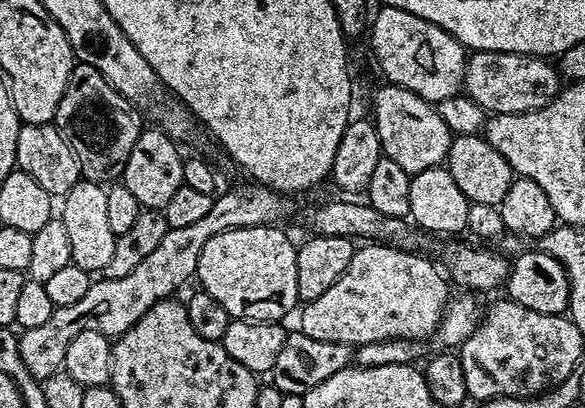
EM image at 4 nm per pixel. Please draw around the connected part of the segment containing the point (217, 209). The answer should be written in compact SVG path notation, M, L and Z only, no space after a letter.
M246 183L243 189L230 189L227 193L219 192L214 197L212 208L192 227L176 227L170 229L160 239L160 247L132 271L132 275L124 275L124 279L98 279L89 287L86 294L76 303L68 307L57 307L50 319L40 327L21 330L18 337L18 350L24 367L39 383L47 381L53 373L59 372L64 363L64 355L68 355L68 343L80 335L85 329L95 329L105 337L117 339L129 329L157 301L165 301L186 280L193 278L198 272L200 251L204 251L204 243L212 239L212 235L220 235L226 229L243 229L257 225L273 226L281 217L290 218L295 214L295 198L277 193L267 185Z

